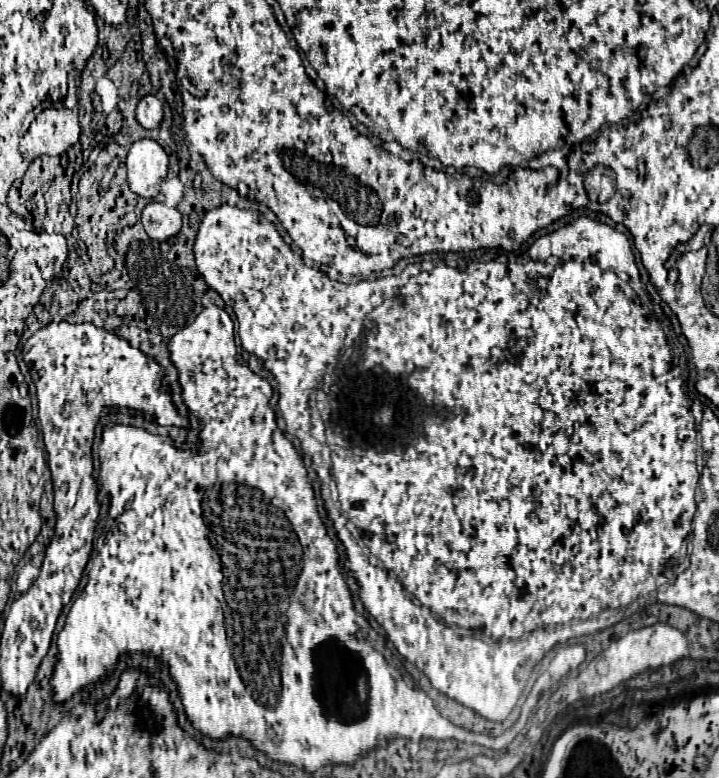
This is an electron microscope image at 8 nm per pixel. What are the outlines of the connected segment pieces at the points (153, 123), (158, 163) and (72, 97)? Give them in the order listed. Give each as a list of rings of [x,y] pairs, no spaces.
[[[144,96],[138,102],[136,118],[144,128],[158,128],[162,122],[162,102],[156,96]]]
[[[136,140],[128,152],[126,168],[130,190],[152,200],[160,194],[160,184],[166,178],[168,154],[156,140]]]
[[[70,71],[68,75],[68,93],[65,98],[65,106],[66,107],[74,107],[78,103],[78,98],[77,98],[77,86],[75,83],[75,72]]]

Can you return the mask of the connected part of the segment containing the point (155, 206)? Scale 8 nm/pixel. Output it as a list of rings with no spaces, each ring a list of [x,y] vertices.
[[[150,202],[142,210],[142,226],[154,240],[168,240],[182,228],[182,214],[176,208],[168,208],[162,202]]]

